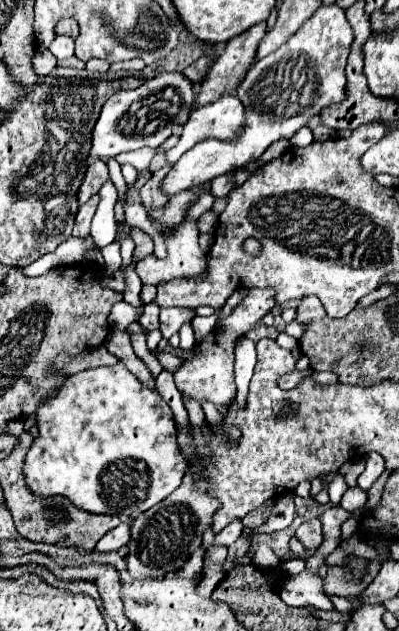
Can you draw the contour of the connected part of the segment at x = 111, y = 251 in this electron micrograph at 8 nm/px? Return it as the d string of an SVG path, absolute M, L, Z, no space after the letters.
M113 241L111 245L107 245L105 249L101 249L103 257L105 257L105 267L115 271L121 265L121 255L119 255L119 243Z

